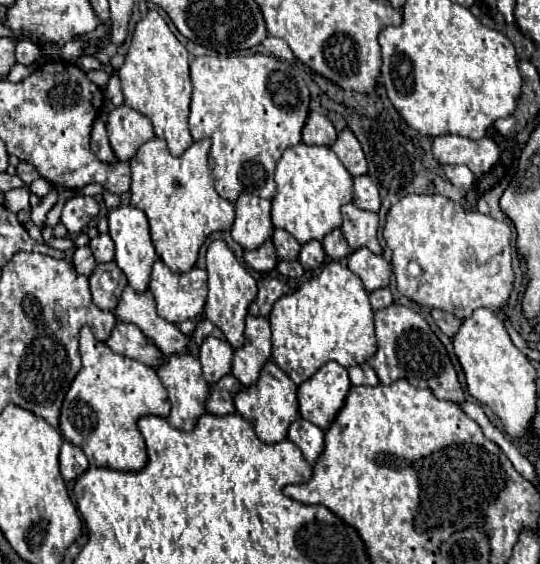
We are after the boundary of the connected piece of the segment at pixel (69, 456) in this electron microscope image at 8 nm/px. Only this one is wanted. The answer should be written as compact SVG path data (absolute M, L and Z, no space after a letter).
M63 441L59 463L61 463L61 475L65 481L75 481L79 475L83 475L87 471L85 453L69 441Z

